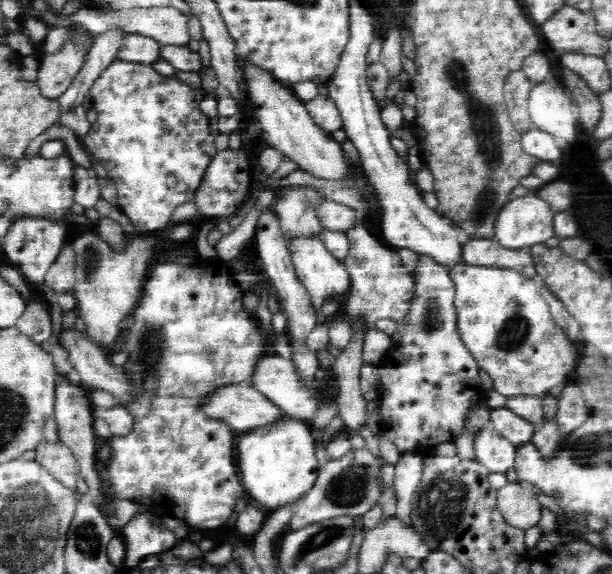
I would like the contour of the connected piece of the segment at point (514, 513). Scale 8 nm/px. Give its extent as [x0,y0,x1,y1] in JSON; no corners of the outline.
[496,482,542,529]

